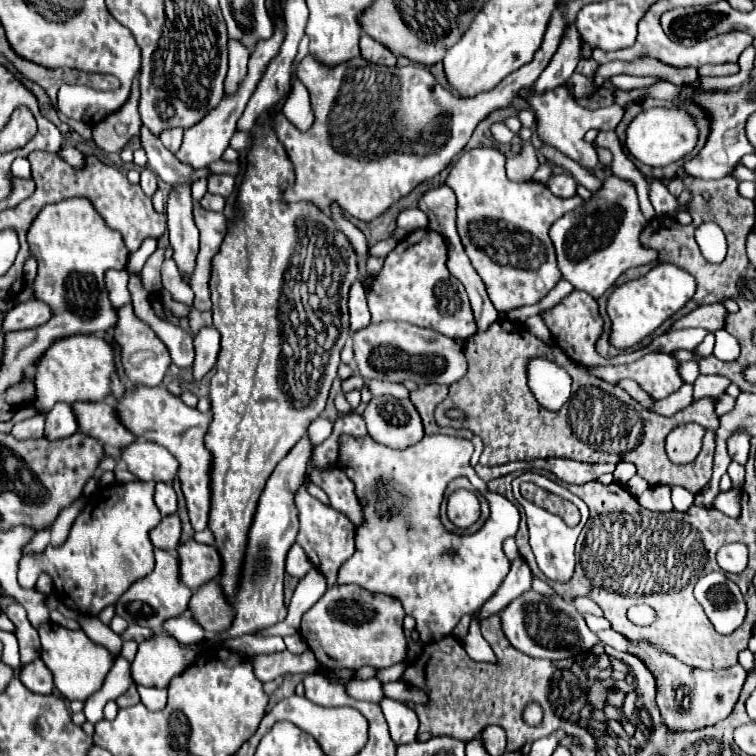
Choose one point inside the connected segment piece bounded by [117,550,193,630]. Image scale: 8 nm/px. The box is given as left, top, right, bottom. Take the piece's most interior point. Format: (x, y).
(162, 595)

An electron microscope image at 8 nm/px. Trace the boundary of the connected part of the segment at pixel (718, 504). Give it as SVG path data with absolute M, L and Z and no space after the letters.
M729 490L729 492L719 492L715 496L715 508L721 508L721 512L725 515L733 518L737 518L741 512L741 491L740 490Z

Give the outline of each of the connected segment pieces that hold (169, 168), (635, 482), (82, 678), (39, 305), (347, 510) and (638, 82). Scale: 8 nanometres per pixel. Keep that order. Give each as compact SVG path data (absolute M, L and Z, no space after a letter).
M145 126L141 128L141 146L147 152L149 168L167 184L191 184L199 178L207 178L211 172L207 168L195 170L189 164L181 164L175 154L171 154L157 136L153 136Z
M637 474L626 484L628 492L635 497L640 496L647 488L649 488L647 480L641 478L641 476Z
M51 620L39 626L39 636L41 636L41 660L53 672L55 688L61 692L63 698L87 700L103 686L105 676L115 662L113 654L105 646L95 644L83 630L77 632L67 630L65 626L59 626Z
M31 300L25 304L17 304L13 306L3 320L3 330L25 330L25 328L37 328L45 322L49 322L49 318L53 316L51 308L41 302L41 300Z
M309 466L311 472L311 480L321 486L325 490L325 494L329 496L333 508L341 514L345 514L355 526L363 524L363 512L361 512L361 504L353 492L353 482L347 478L347 474L343 470L313 470Z
M613 76L611 82L615 84L615 88L619 90L635 90L635 88L643 88L643 86L651 86L651 84L657 84L661 82L663 78L651 78L651 80L641 80L641 78L635 78L635 76Z

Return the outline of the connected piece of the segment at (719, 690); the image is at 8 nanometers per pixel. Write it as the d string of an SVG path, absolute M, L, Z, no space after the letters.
M613 629L601 632L609 632L609 640L607 640L610 643L609 646L618 651L631 652L651 670L657 682L657 706L661 710L661 718L669 732L673 734L695 732L717 724L719 720L727 718L733 712L745 682L745 670L739 664L723 670L685 668L685 664L681 664L679 660L673 660L673 656L661 656L661 652L653 652L653 648L646 646L647 642L630 641Z

